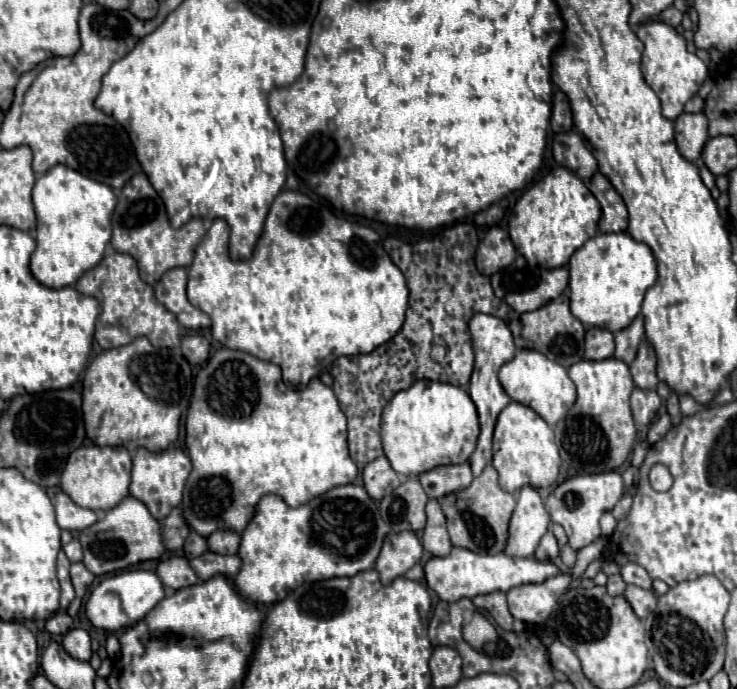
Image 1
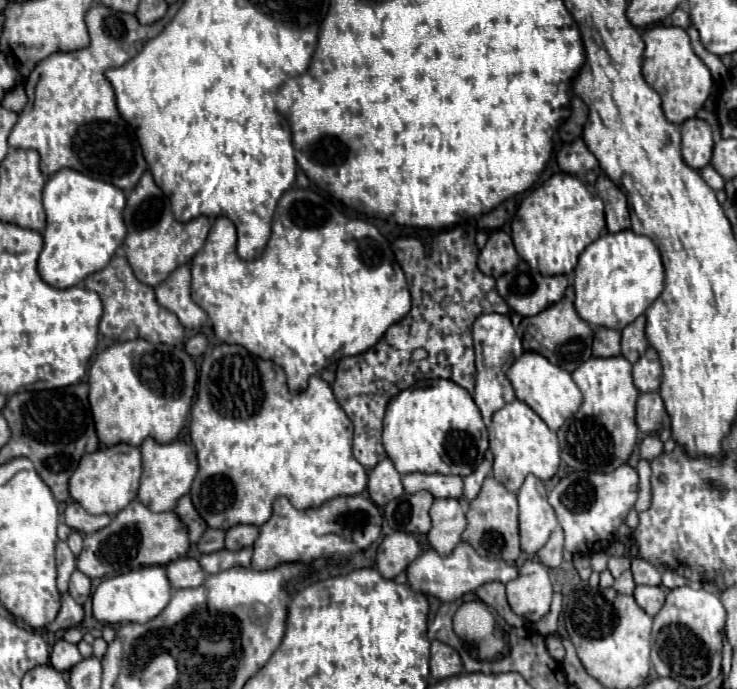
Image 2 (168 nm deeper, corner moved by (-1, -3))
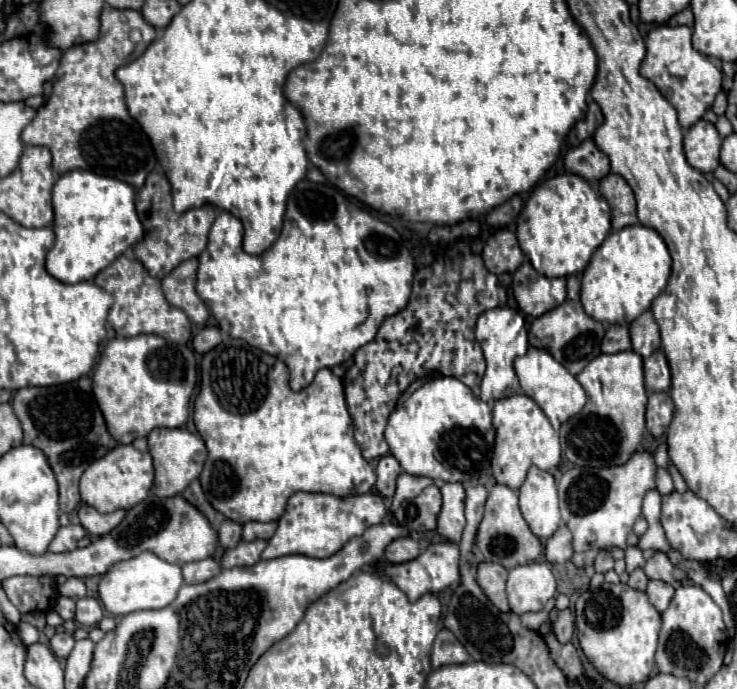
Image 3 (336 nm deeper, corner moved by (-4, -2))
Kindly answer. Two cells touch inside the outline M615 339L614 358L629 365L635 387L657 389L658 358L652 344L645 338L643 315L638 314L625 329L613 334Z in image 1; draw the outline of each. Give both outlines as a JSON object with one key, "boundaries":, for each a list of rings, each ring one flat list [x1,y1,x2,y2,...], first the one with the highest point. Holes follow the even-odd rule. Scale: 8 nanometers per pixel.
{"boundaries":[[[638,314,628,327,615,332,613,336,615,339,614,358,624,361,626,365,630,366,636,358,638,346,640,346,641,341,645,338,643,315]],[[643,338,640,346,638,346,636,358,629,366,635,387,639,389,657,389,659,383,657,363,658,358,654,347,648,342,647,338]]]}

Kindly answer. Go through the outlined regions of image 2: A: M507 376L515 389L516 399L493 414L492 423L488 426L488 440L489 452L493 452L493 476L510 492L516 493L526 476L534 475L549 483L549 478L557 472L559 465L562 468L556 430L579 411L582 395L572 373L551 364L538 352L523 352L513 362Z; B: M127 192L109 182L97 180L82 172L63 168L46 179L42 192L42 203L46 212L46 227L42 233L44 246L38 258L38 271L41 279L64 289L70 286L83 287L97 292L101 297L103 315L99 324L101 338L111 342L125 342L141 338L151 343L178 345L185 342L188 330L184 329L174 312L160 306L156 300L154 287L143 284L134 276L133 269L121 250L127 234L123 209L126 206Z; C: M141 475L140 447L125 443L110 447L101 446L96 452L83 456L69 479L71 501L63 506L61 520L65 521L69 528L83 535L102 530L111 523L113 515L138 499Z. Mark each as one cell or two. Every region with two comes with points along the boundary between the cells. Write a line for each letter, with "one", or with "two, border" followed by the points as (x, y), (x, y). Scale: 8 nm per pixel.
A: two, border (516, 399), (523, 400), (555, 431)
B: two, border (117, 252), (103, 267), (91, 273), (83, 281), (83, 284)
C: two, border (71, 500), (76, 501), (90, 513), (106, 513), (111, 516)

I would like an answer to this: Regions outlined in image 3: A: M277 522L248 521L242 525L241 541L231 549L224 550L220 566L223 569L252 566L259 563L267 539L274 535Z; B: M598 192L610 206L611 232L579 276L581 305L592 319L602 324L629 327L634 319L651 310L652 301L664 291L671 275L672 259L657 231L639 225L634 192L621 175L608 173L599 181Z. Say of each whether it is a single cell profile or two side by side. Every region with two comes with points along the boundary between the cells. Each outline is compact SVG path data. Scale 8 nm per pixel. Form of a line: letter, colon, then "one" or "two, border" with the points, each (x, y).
A: two, border (241, 540), (262, 538), (266, 541)
B: two, border (638, 224), (629, 224), (618, 230), (611, 231)

